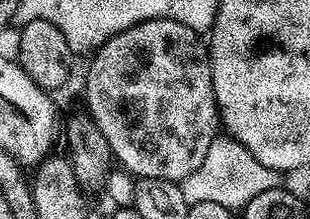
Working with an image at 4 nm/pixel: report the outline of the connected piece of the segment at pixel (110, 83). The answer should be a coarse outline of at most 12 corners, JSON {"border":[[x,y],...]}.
{"border":[[170,19],[109,38],[85,107],[137,179],[178,183],[220,115],[208,50]]}

